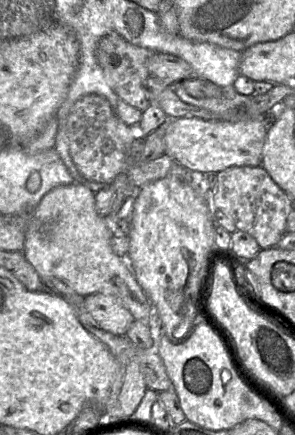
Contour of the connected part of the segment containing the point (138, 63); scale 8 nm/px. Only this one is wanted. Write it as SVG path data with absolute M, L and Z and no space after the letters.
M115 32L101 37L96 46L96 58L105 79L118 97L127 104L144 111L150 105L146 97L142 83L149 77L147 61L154 52L131 44Z

